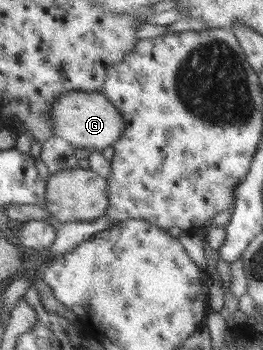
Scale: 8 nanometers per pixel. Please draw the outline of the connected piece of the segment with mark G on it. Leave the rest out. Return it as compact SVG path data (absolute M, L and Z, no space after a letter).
M99 91L65 92L53 102L50 122L53 136L67 140L72 146L102 151L120 138L125 124L117 108Z

